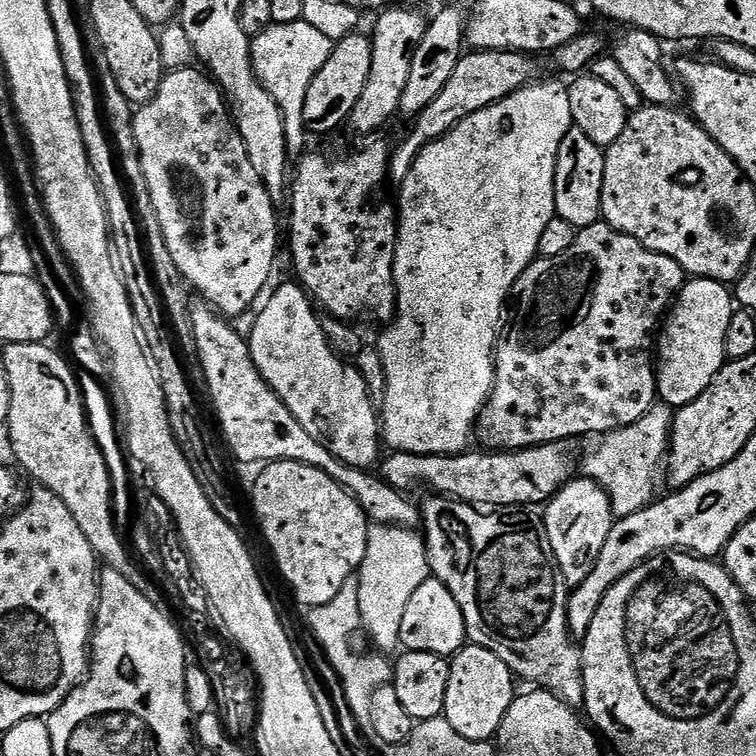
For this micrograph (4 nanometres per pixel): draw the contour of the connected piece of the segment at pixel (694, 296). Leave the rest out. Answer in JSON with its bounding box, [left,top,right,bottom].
[656,278,734,410]

